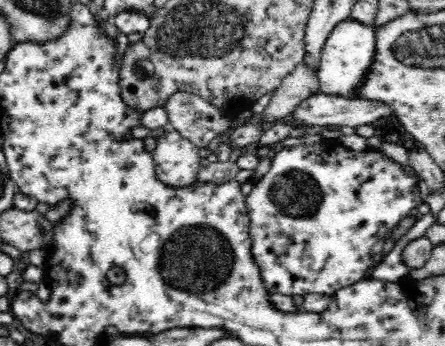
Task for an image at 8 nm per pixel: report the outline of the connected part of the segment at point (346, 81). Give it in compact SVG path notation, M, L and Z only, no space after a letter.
M344 19L336 23L328 35L322 51L317 77L319 78L319 93L326 95L338 94L351 97L352 91L364 79L364 73L374 61L375 26L369 26L356 19Z

